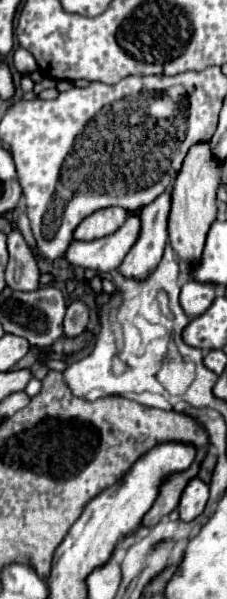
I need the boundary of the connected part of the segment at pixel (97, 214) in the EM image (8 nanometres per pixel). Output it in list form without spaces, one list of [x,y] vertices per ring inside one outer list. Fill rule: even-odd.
[[[106,207],[94,211],[76,227],[74,239],[92,241],[92,239],[102,239],[104,235],[112,235],[112,231],[118,231],[124,225],[126,217],[128,211],[124,211],[122,207]]]

